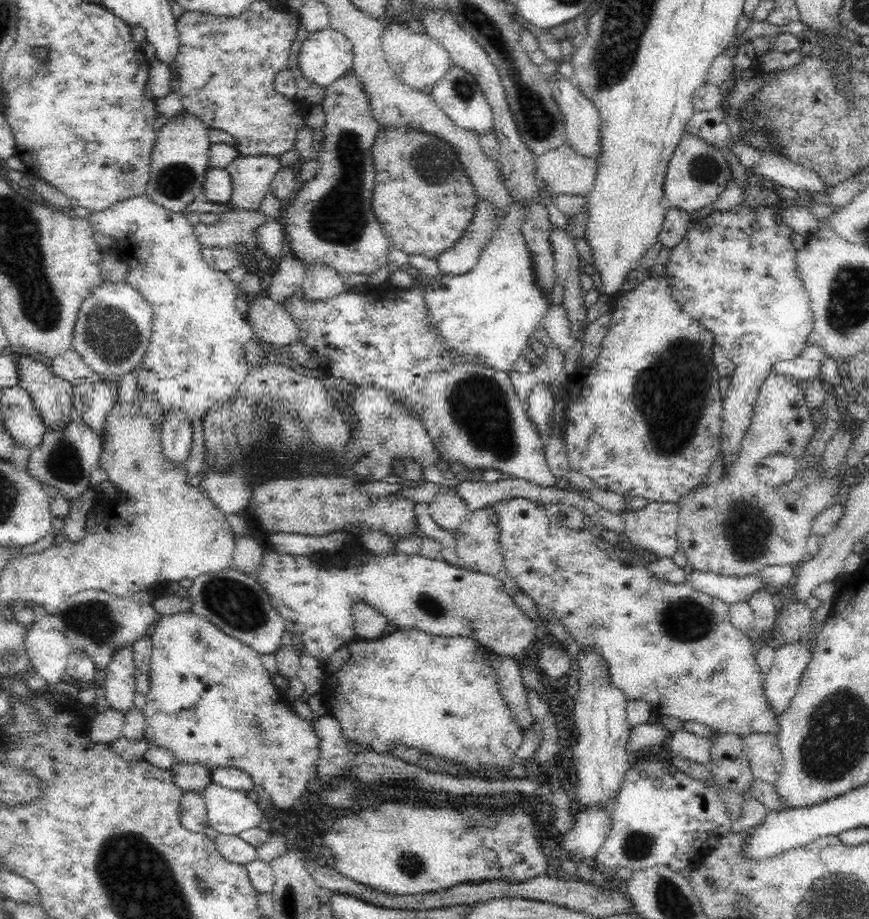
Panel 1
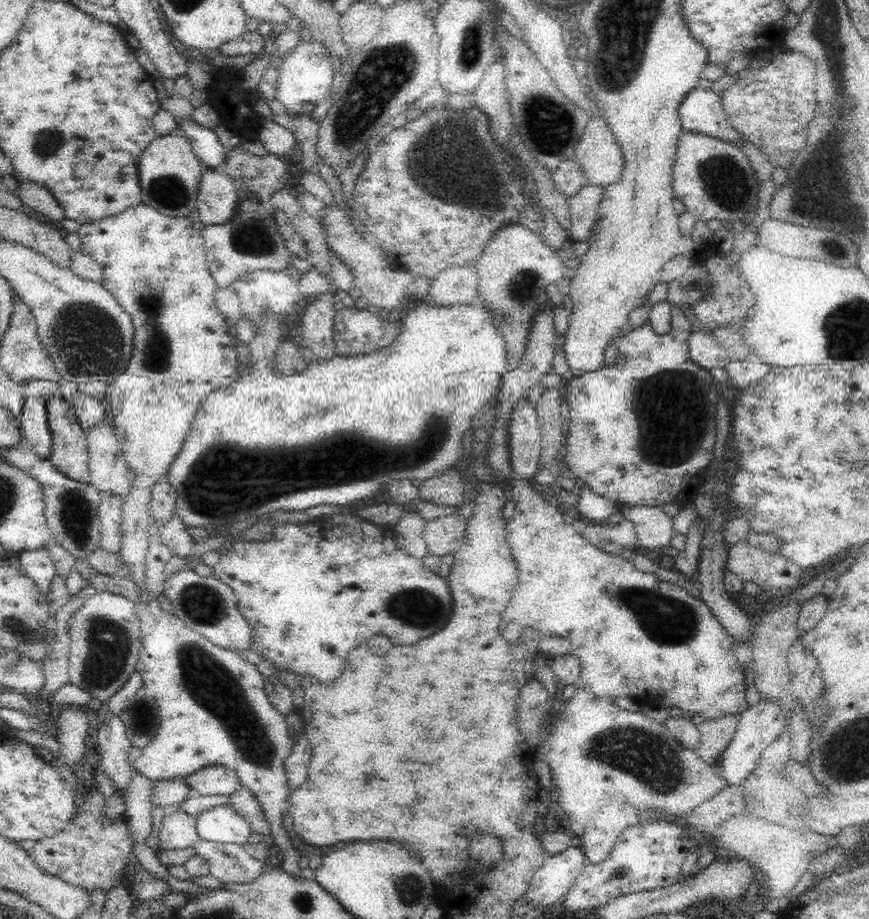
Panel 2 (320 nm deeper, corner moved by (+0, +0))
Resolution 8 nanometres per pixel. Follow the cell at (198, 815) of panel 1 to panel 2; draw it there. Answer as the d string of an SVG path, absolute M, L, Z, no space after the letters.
M178 808L158 815L156 838L152 844L158 861L160 861L162 852L176 850L176 848L188 848L199 840L195 822L195 817Z

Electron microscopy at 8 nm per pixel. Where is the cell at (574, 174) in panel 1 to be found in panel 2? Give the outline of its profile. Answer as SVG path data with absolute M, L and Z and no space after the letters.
M598 107L589 116L573 159L581 164L590 185L607 187L620 178L624 170L623 152L608 126L602 108Z

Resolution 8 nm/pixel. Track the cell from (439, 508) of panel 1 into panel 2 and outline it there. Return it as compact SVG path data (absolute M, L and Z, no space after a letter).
M458 511L453 517L445 513L434 522L430 521L423 533L428 554L439 557L446 554L454 555L465 537L465 528L466 524L460 519Z

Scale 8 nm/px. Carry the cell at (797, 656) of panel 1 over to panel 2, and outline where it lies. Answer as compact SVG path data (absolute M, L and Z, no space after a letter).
M762 702L748 706L741 713L737 730L732 740L728 742L725 750L721 753L721 760L713 766L714 773L726 780L728 785L742 785L747 776L757 766L762 752L785 732L785 715L777 702Z

